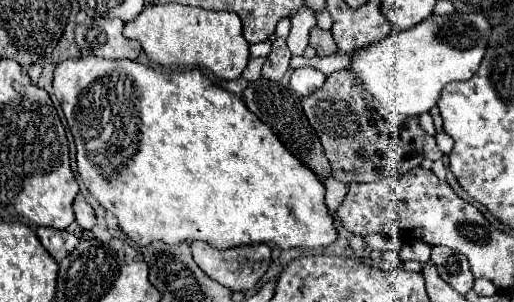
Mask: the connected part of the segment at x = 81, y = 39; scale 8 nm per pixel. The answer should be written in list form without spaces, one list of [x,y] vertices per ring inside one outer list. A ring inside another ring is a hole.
[[[87,19],[75,27],[75,43],[103,59],[137,59],[141,55],[139,41],[123,37],[123,21],[119,19]]]

